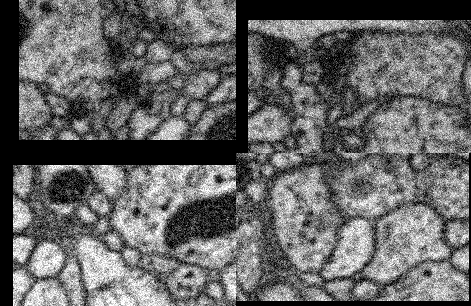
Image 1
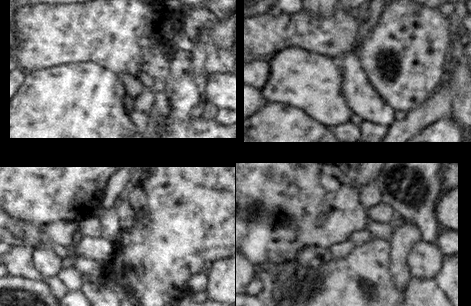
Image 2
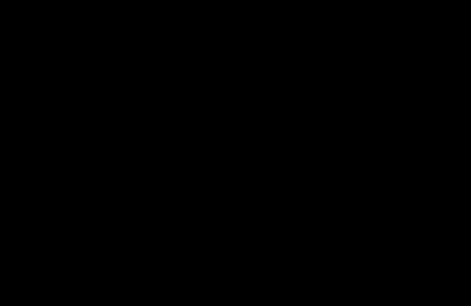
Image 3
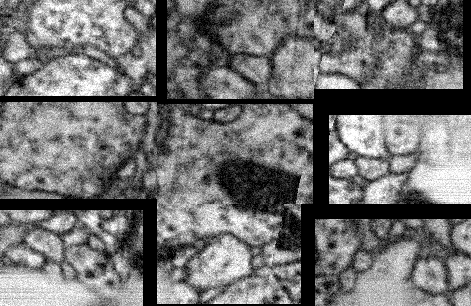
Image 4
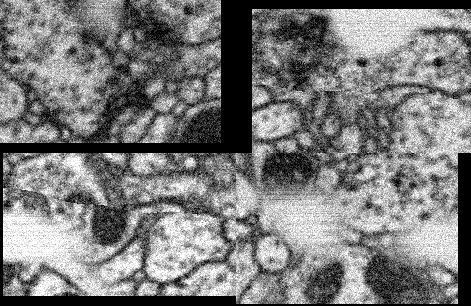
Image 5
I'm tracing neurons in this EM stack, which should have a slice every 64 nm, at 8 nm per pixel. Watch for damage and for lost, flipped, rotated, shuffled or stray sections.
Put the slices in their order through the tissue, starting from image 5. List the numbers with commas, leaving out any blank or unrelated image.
5, 2, 1, 4

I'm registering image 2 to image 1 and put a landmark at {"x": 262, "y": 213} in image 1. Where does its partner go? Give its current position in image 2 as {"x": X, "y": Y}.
{"x": 449, "y": 54}

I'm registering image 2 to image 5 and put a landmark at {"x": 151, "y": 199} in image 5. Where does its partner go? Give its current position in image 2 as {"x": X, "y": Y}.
{"x": 314, "y": 46}

